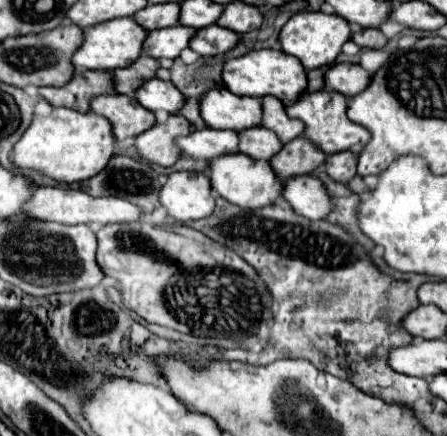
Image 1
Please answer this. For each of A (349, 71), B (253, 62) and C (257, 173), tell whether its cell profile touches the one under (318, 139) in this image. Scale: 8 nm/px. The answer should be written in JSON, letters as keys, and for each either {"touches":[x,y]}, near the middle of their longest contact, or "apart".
{"A":{"touches":[336,91]},"B":{"touches":[294,99]},"C":"apart"}

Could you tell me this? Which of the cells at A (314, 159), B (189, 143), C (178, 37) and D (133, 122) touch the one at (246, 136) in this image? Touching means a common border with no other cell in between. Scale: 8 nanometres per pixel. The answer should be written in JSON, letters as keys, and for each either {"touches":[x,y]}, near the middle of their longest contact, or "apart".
{"A":{"touches":[276,152]},"B":{"touches":[238,141]},"C":"apart","D":"apart"}

